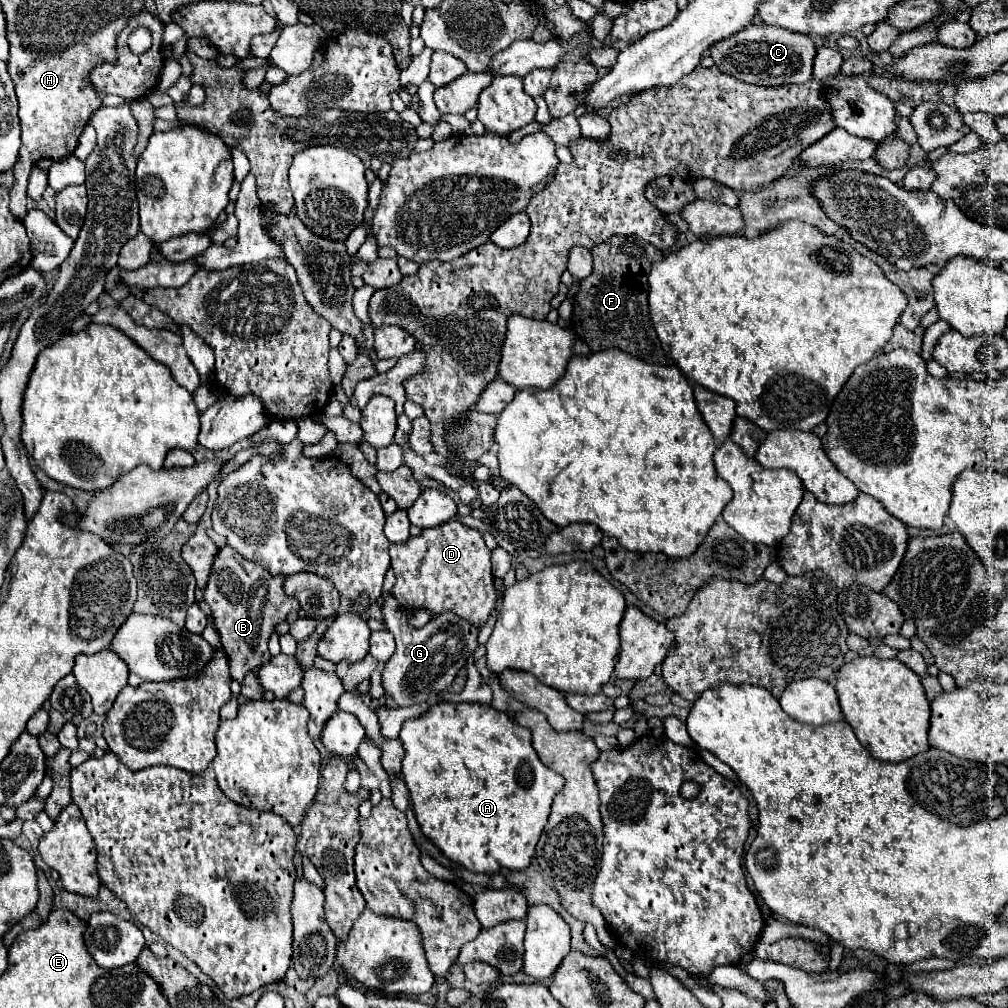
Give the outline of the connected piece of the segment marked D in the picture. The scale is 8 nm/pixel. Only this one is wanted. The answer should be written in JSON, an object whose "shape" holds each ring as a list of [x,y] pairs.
{"shape":[[[454,519],[444,523],[444,527],[424,529],[420,537],[410,537],[406,543],[390,545],[390,559],[396,575],[392,595],[402,609],[428,609],[432,613],[454,611],[476,627],[486,623],[496,601],[496,591],[490,551],[480,531]]]}

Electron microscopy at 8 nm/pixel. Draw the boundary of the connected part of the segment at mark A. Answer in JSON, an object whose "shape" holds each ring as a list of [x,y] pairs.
{"shape":[[[440,701],[416,719],[408,719],[400,729],[404,745],[402,777],[410,789],[412,809],[428,839],[452,861],[474,873],[496,873],[500,867],[526,869],[534,847],[548,823],[554,795],[564,787],[564,779],[550,771],[536,755],[530,729],[520,727],[508,713],[480,703]]]}

